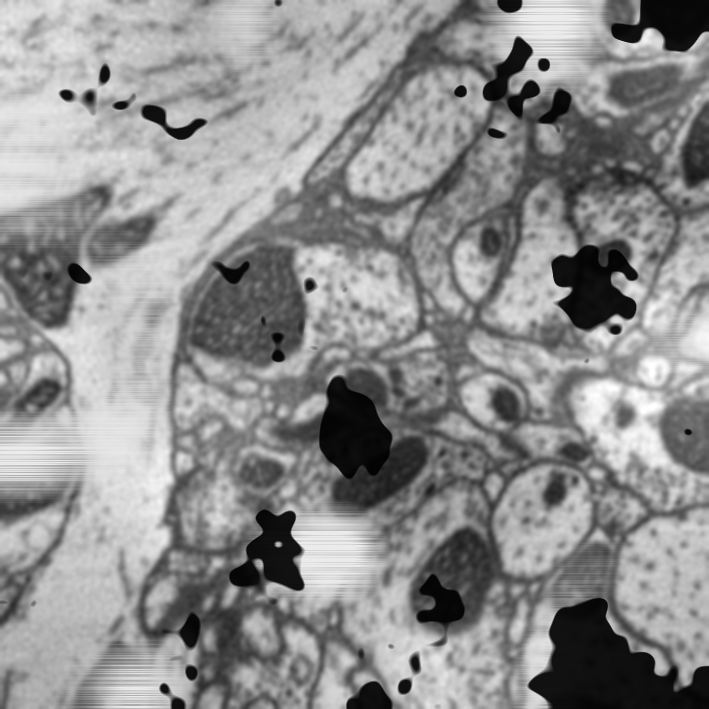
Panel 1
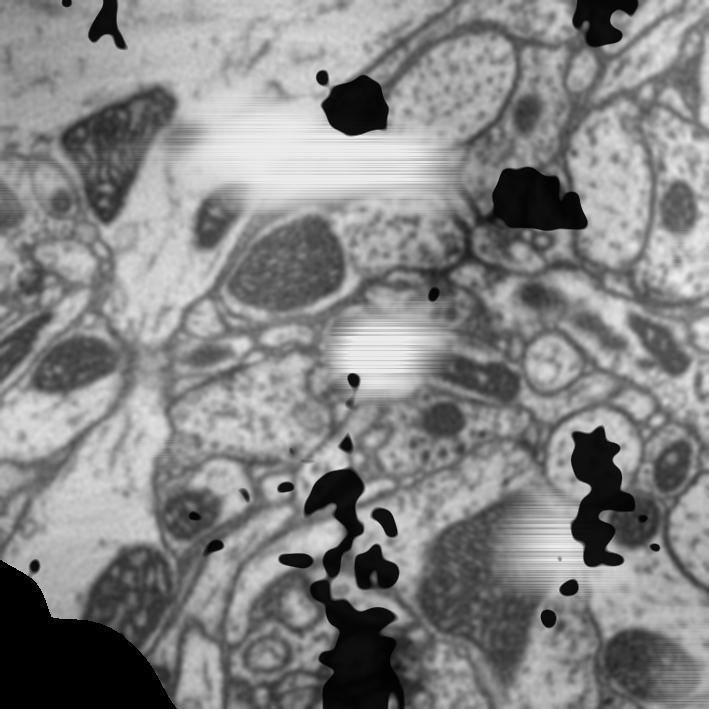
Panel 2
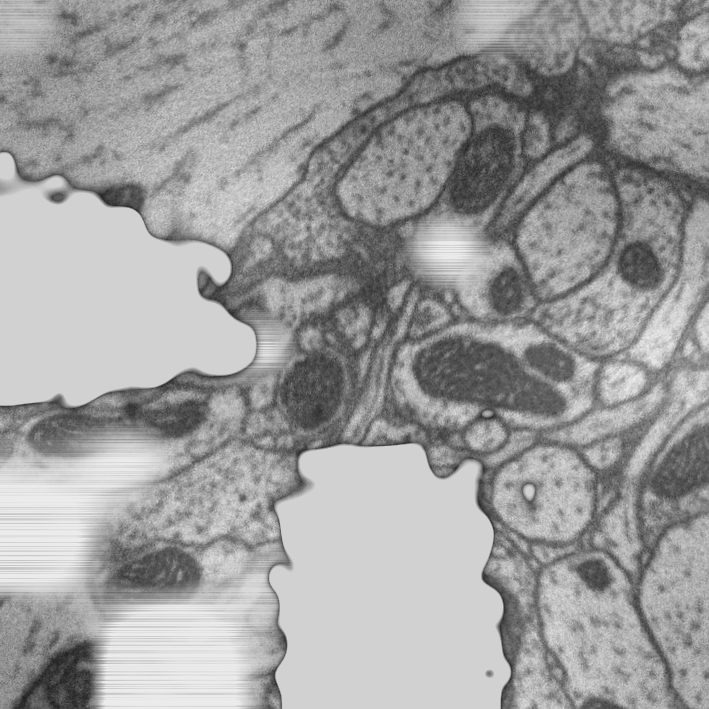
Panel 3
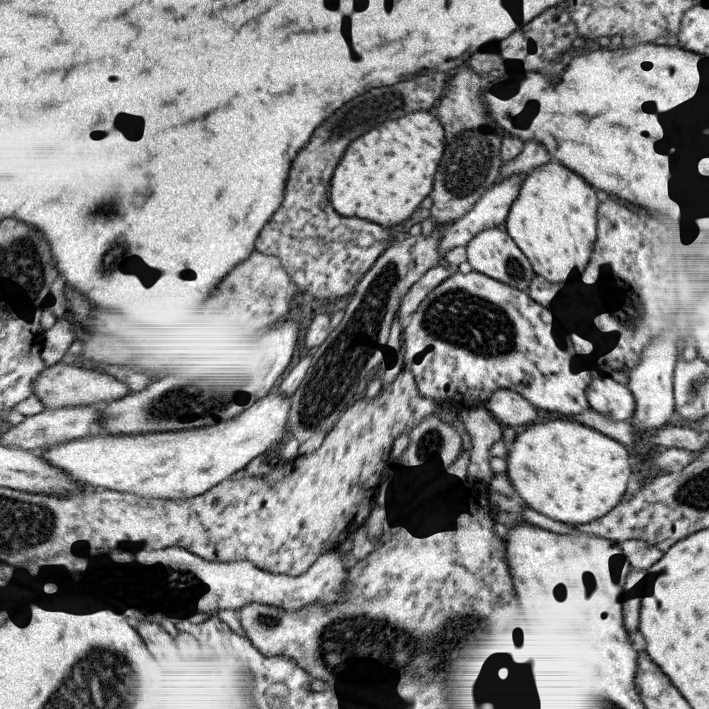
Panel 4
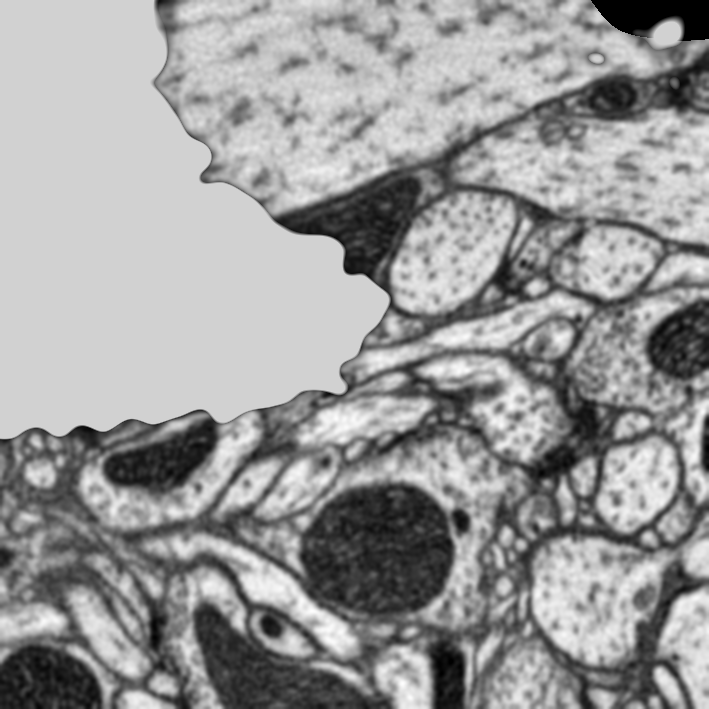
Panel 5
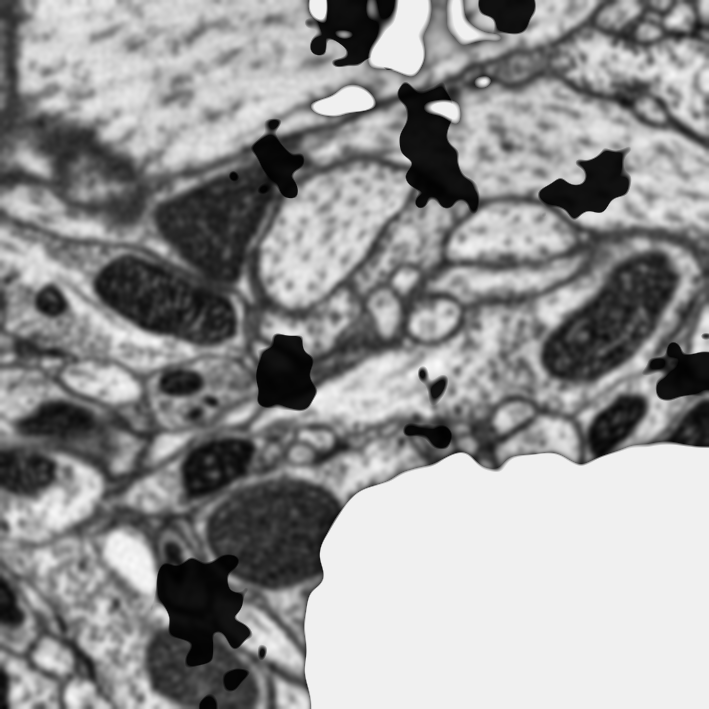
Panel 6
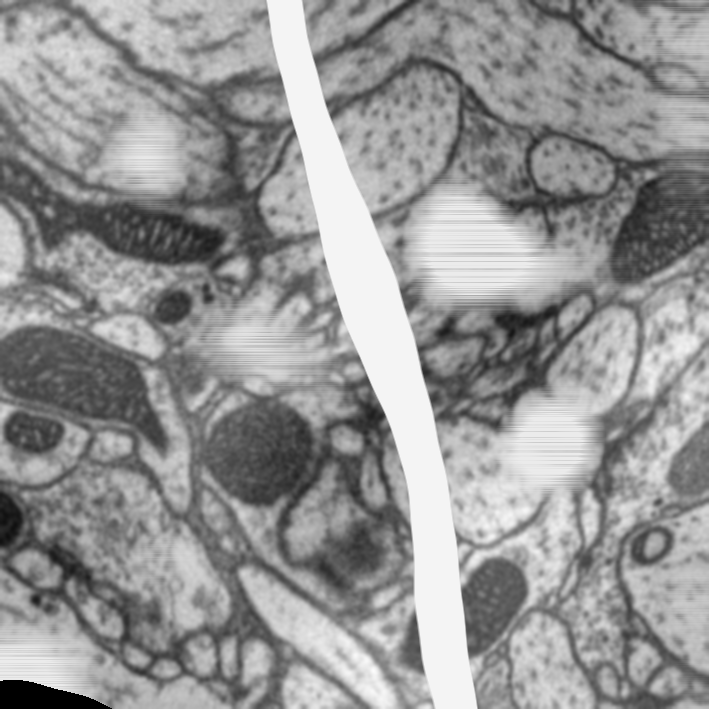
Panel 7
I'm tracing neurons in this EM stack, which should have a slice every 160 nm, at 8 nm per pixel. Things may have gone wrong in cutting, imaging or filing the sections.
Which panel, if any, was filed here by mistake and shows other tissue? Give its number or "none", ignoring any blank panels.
none

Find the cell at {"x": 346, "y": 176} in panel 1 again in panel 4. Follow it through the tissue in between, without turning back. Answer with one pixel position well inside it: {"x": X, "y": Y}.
{"x": 390, "y": 174}

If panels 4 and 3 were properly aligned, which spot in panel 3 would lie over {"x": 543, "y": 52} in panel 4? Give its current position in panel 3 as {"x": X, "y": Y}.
{"x": 567, "y": 46}

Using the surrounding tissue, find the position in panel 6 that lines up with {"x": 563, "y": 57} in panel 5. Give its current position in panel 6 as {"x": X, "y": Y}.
{"x": 483, "y": 22}

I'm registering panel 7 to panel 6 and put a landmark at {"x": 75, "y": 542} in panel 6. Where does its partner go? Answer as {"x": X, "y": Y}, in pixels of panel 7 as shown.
{"x": 81, "y": 470}

